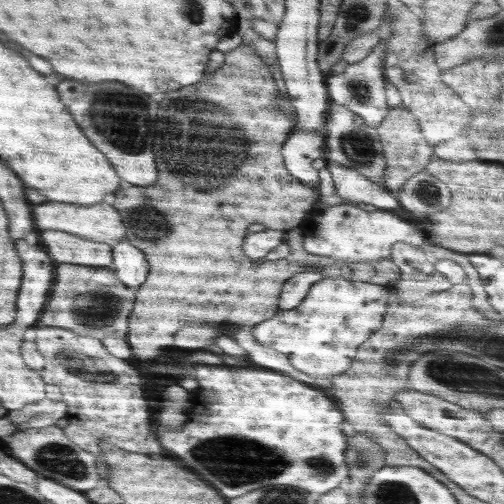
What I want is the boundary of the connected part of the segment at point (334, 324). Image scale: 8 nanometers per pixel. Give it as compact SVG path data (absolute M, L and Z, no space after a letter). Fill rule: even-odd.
M323 278L312 284L306 300L296 310L276 312L270 320L256 324L252 328L252 336L260 344L286 354L290 364L304 374L314 378L342 374L350 368L358 346L380 328L382 316L386 314L386 302L386 286Z

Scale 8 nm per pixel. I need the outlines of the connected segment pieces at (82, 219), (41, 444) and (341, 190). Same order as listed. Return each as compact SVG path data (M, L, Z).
M48 200L34 208L34 220L36 220L36 226L42 230L64 230L94 242L106 242L112 247L124 238L125 226L122 217L110 201L93 205L72 205Z
M52 425L41 429L16 431L14 436L10 436L10 442L6 446L11 449L12 456L40 477L50 478L58 484L83 493L103 485L97 474L95 456L82 448L76 448L76 444L72 444L72 440L63 433L62 427Z
M326 160L326 163L335 182L335 193L342 198L372 204L376 208L396 213L400 212L394 208L403 209L393 192L383 189L357 170L346 168L330 160Z

